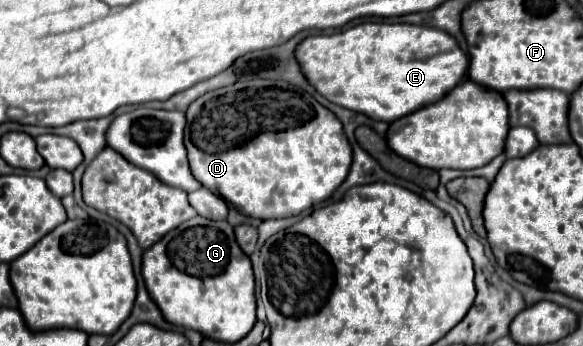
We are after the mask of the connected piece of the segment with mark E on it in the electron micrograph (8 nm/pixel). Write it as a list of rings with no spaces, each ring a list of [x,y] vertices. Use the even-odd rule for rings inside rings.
[[[360,23],[342,33],[312,35],[296,47],[294,57],[306,81],[328,101],[386,123],[400,119],[430,101],[438,101],[466,77],[468,69],[468,55],[458,49],[456,41],[446,31],[408,23]]]

